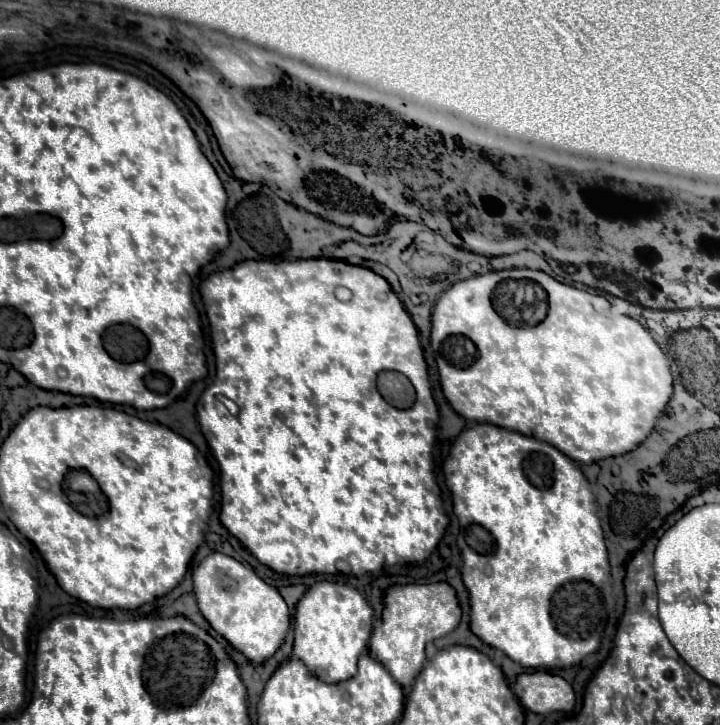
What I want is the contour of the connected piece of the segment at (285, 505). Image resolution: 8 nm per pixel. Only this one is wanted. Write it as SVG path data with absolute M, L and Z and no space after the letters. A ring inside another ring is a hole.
M300 259L300 261L280 261L280 263L270 263L270 261L244 261L244 263L238 263L236 267L232 269L226 269L226 271L218 271L214 275L210 275L208 281L202 283L202 289L200 289L200 295L202 295L202 303L204 303L204 309L206 309L206 317L208 317L208 323L210 323L210 339L212 339L212 351L214 351L214 375L206 379L208 387L202 387L202 393L200 401L198 401L198 409L186 409L184 407L184 397L180 397L178 401L174 401L172 405L164 407L164 409L154 409L152 411L152 421L172 429L174 433L178 433L180 437L200 445L200 447L206 447L208 451L212 451L214 459L218 461L218 467L220 467L220 491L222 491L222 511L220 511L220 521L222 525L236 537L240 539L240 543L266 567L270 567L272 571L276 573L282 573L282 575L312 575L312 573L318 573L318 575L336 575L336 573L346 573L346 575L366 575L366 573L376 573L384 567L394 567L394 565L422 565L430 555L432 551L436 549L436 545L440 543L446 527L448 527L448 517L442 509L442 499L440 499L440 487L436 485L434 481L434 475L432 475L432 443L434 443L434 435L436 435L436 425L438 425L438 409L436 409L436 403L434 403L434 397L432 397L432 389L430 389L430 381L428 381L428 373L426 373L426 361L422 357L422 347L420 347L420 341L418 341L418 331L410 319L410 315L406 313L404 305L400 303L400 299L392 293L388 281L380 275L376 275L374 271L366 269L366 267L356 267L356 265L348 265L344 261L332 261L332 259ZM380 369L396 369L400 373L404 373L412 383L414 383L414 389L416 389L416 401L410 409L400 410L392 409L388 403L383 399L380 393L376 393L376 373ZM210 393L218 395L216 401L219 400L219 396L226 397L226 404L222 403L224 413L220 413L218 417L216 415L210 415Z

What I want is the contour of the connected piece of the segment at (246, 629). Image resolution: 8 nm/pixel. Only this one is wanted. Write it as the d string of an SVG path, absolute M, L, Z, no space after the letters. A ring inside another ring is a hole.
M212 553L204 561L200 561L200 565L194 569L194 595L200 613L210 623L210 627L220 633L236 651L240 651L250 663L260 665L268 661L284 643L290 627L286 601L274 587L264 583L252 569L238 563L236 559L224 553ZM220 573L234 579L236 587L230 591L220 589Z

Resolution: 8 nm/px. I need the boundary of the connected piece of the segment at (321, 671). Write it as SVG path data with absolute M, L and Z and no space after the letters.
M318 581L296 605L294 617L294 657L324 683L346 681L356 675L358 657L368 645L374 611L368 601L350 585Z

